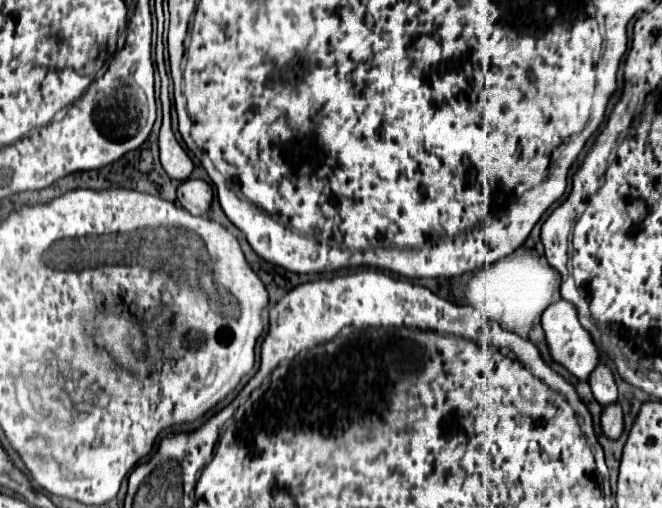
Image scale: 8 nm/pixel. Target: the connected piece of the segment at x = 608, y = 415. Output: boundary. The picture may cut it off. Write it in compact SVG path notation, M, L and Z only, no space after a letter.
M612 403L612 407L602 407L602 429L606 433L606 437L610 439L618 439L622 435L624 423L622 423L622 409L618 403Z

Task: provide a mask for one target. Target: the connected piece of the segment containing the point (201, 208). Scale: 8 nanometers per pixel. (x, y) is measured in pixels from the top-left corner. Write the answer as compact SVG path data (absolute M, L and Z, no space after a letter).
M186 179L178 187L178 201L192 215L206 215L212 201L212 189L202 179Z

